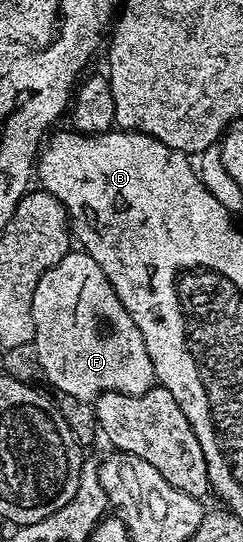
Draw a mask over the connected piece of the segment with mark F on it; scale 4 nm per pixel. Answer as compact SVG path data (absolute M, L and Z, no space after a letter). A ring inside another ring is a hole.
M72 250L57 262L45 274L41 274L41 282L37 282L37 290L33 290L33 341L39 359L39 371L49 383L55 387L56 393L73 394L78 400L94 401L102 392L120 392L130 396L140 396L156 387L157 381L153 362L149 358L149 350L145 350L145 338L141 338L141 330L137 330L137 322L129 318L129 310L115 293L115 287L101 270L93 258L82 250Z

